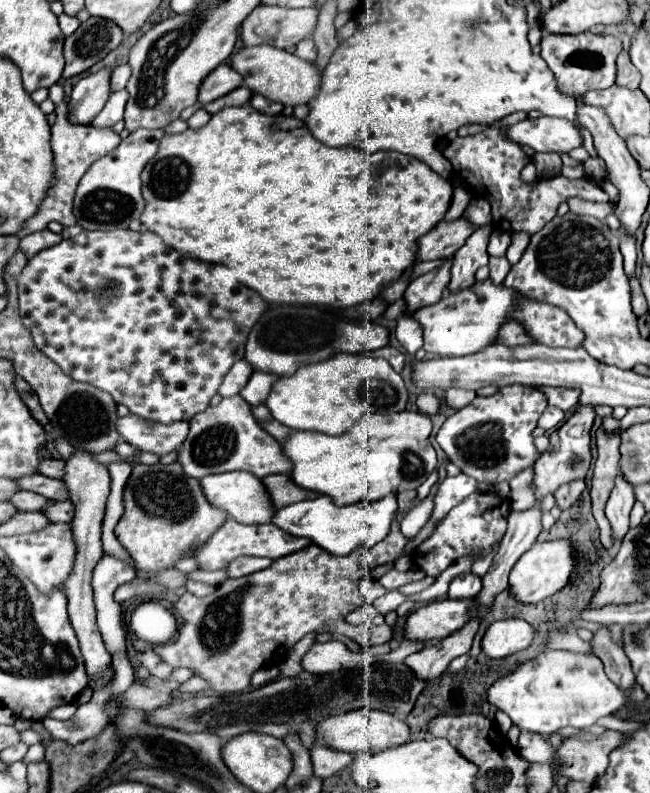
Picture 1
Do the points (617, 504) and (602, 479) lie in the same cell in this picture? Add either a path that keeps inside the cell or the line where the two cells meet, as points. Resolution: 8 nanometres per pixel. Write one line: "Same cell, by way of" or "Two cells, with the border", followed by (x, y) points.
Two cells, with the border (609, 522), (607, 516), (605, 516), (605, 506), (607, 505), (607, 500), (609, 500), (609, 494), (613, 486), (615, 486), (615, 478), (620, 475)

